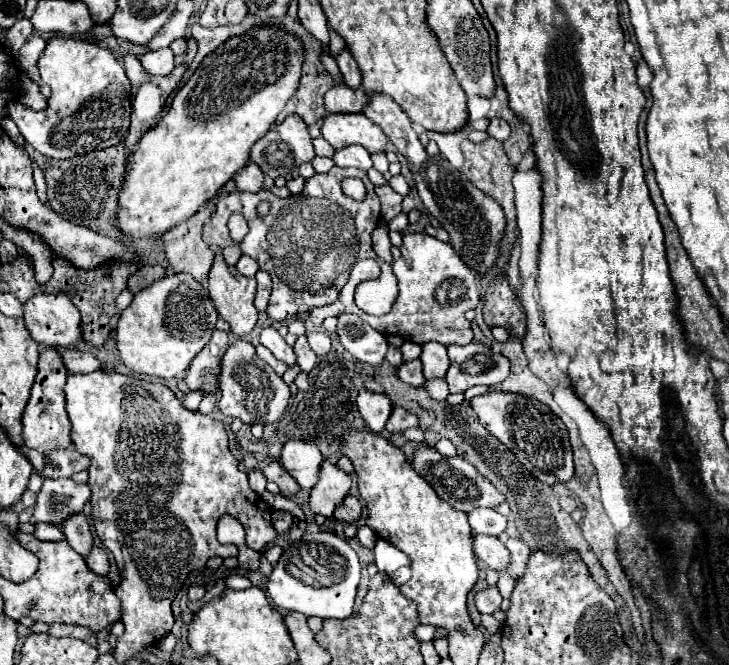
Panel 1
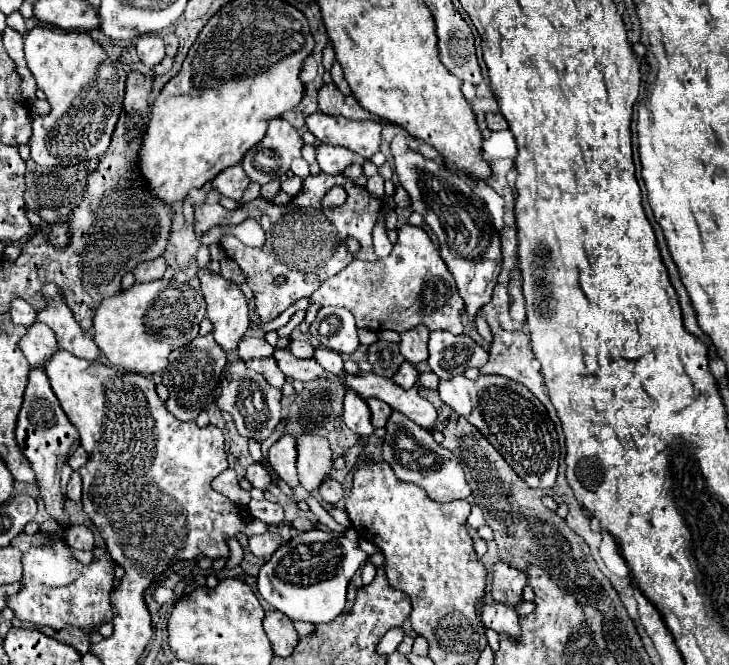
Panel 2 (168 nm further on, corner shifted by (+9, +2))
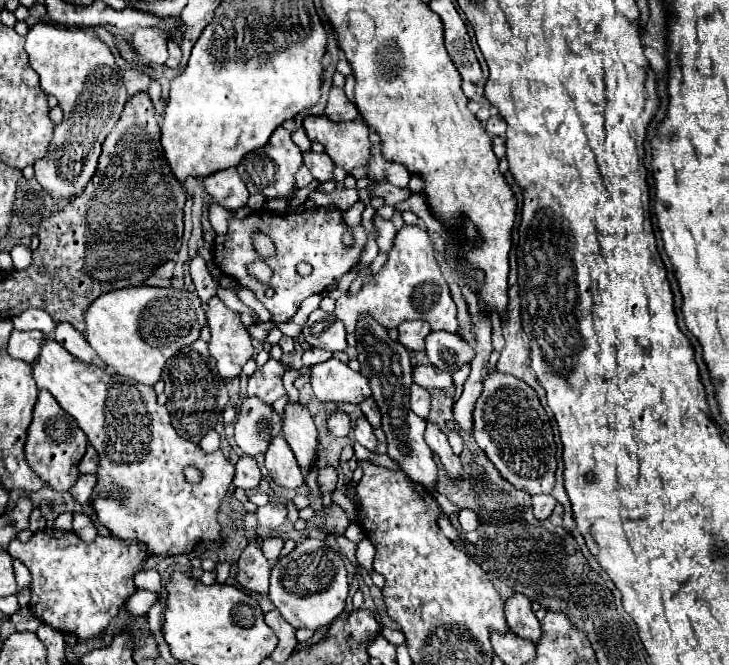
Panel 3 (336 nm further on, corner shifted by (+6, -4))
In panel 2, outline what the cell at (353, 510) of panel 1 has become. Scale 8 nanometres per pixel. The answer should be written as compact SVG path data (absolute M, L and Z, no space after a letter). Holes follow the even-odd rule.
M325 478L317 490L319 490L321 498L323 498L327 504L331 504L331 506L335 506L335 504L343 498L343 488L341 488L341 484L339 484L337 480L333 480L333 478Z

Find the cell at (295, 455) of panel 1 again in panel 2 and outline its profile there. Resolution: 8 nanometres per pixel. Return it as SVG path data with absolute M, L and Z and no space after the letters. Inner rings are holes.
M283 434L267 452L267 460L271 468L279 474L281 480L285 480L291 488L299 486L297 470L295 470L295 438L289 434Z

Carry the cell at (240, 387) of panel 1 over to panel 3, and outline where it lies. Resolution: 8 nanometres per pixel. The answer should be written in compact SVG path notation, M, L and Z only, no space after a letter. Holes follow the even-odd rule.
M246 396L238 408L234 424L234 440L246 456L260 456L266 452L270 440L282 434L282 418L270 404Z

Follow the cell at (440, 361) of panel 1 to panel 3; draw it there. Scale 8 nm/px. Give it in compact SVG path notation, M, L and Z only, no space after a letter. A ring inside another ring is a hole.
M422 320L402 322L398 326L398 334L398 340L404 348L408 348L410 352L420 352L424 350L424 338L430 334L430 326Z

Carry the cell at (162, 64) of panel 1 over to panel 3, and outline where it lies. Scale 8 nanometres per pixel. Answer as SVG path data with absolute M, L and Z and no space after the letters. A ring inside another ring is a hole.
M138 28L132 36L132 48L142 60L152 64L164 64L168 58L166 38L154 28Z

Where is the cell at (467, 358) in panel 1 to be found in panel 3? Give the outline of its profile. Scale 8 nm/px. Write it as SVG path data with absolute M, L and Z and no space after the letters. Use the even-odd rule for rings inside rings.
M430 332L426 338L426 356L434 368L452 374L472 362L474 348L460 334Z

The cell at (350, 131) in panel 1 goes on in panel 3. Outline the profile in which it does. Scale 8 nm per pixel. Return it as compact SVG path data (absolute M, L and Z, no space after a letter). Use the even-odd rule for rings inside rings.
M306 116L304 130L312 142L320 142L336 166L350 172L370 162L370 130L362 120L332 122L326 116Z

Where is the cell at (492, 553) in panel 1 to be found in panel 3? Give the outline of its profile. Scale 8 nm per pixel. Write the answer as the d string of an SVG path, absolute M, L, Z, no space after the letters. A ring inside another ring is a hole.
M512 594L506 604L504 604L504 614L506 614L506 624L512 632L518 636L526 636L532 642L538 642L540 638L540 626L538 618L532 612L530 600L524 594Z

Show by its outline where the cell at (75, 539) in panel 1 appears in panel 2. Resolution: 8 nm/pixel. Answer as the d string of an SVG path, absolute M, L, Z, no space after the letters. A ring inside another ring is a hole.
M33 368L29 374L29 384L25 390L25 400L19 412L15 434L17 434L17 444L21 452L27 456L33 472L37 474L41 498L45 502L47 512L59 522L59 526L63 528L71 526L69 514L65 512L65 498L61 496L61 490L59 490L59 478L61 478L59 470L63 464L67 464L69 454L77 450L79 434L75 432L75 426L69 422L67 414L61 410L59 400L47 382L47 374L43 374L41 368Z

